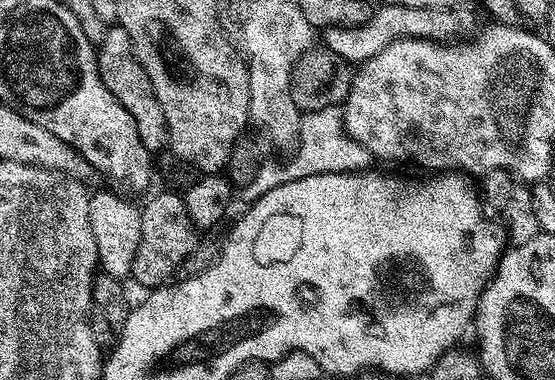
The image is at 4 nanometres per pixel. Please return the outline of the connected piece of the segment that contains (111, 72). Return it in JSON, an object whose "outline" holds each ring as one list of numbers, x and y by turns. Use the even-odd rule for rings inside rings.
{"outline":[[119,26,105,27,102,42,96,48,96,61,98,62,98,74,106,90,110,90,110,94,114,94,118,102,122,102,126,114,134,118,138,126,138,138,142,138,142,146,146,146,146,150,153,154,165,151,168,143,166,114,162,114,162,106,154,94,154,86,150,86,150,78,146,78,146,70,142,70,134,54,130,34,126,34,126,30]]}

